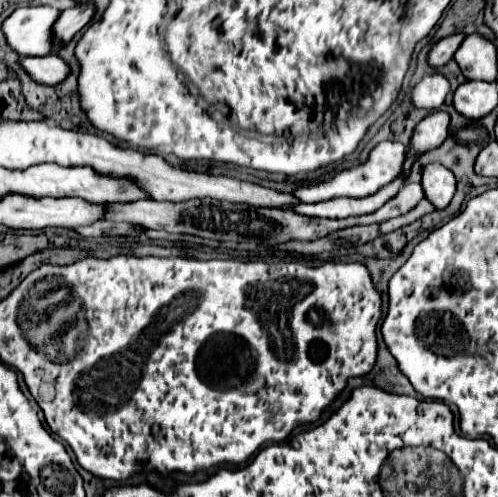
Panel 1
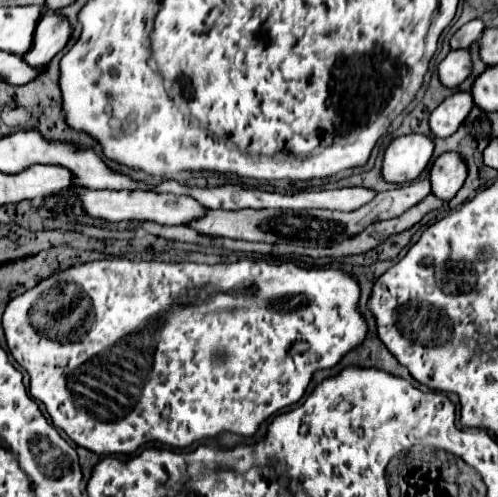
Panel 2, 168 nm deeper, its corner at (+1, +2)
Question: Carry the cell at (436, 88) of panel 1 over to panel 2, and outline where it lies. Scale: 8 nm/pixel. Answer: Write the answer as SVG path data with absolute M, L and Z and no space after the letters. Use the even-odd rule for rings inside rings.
M453 49L439 65L439 79L447 87L457 87L469 77L473 69L469 49Z

